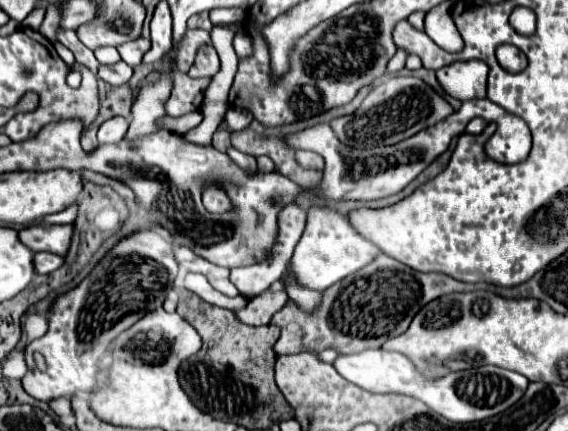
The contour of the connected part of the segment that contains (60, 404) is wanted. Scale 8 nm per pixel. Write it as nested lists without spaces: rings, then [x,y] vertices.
[[[64,397],[52,399],[52,401],[48,401],[48,405],[50,405],[50,409],[52,409],[56,415],[70,415],[70,413],[72,413],[70,403],[68,403],[68,399],[64,399]]]

